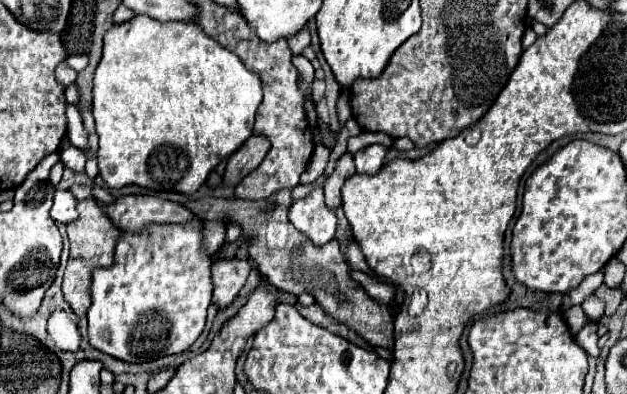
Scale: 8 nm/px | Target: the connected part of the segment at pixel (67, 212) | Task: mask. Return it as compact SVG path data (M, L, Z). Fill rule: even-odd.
M57 191L55 193L55 201L53 201L53 207L51 207L51 217L53 221L59 221L59 223L71 223L77 219L77 199L71 191Z

